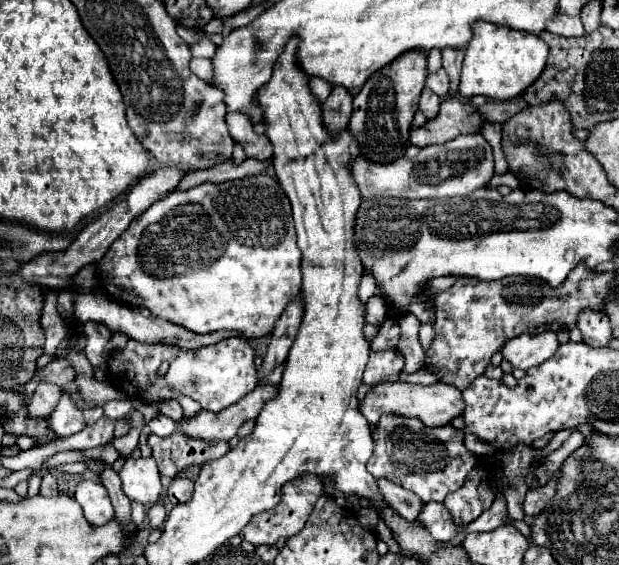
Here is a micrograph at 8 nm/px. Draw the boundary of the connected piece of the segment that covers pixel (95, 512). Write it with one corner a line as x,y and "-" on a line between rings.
82,479
76,485
74,491
74,499
82,505
84,515
90,523
94,525
104,525
106,521
114,519
114,509
108,497
106,487
100,481
90,481
90,479

